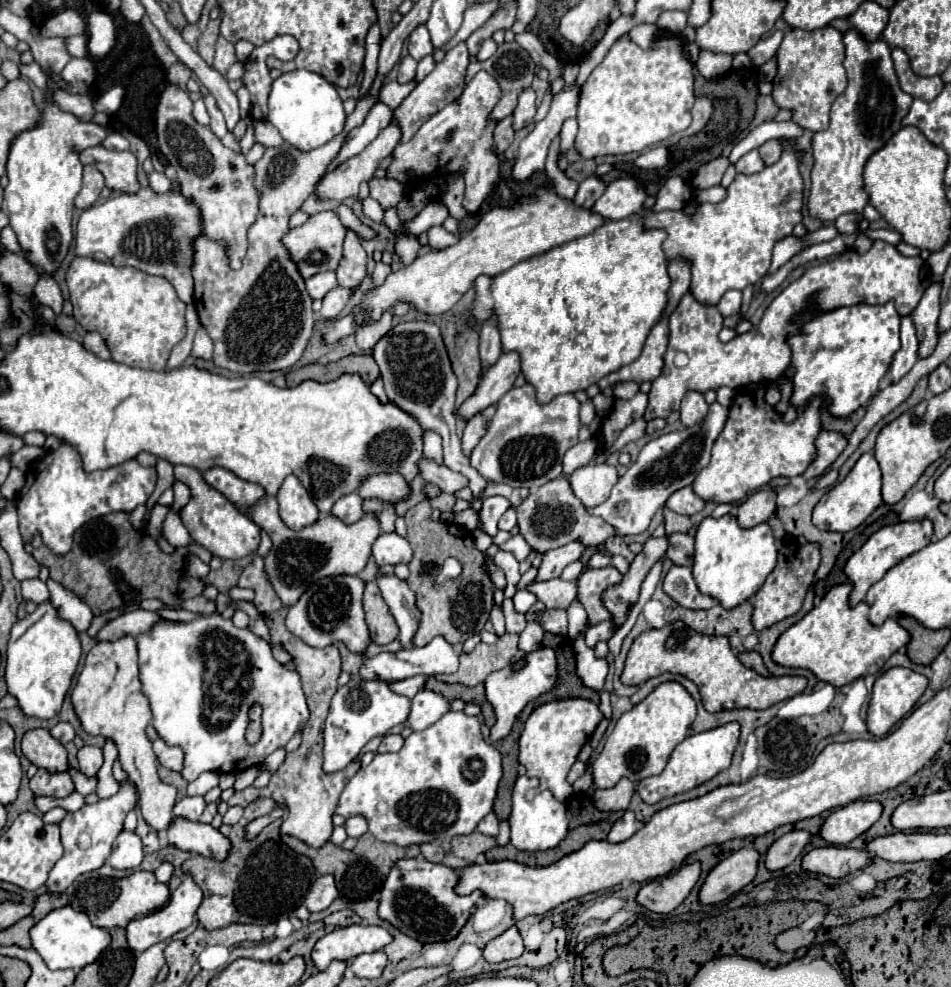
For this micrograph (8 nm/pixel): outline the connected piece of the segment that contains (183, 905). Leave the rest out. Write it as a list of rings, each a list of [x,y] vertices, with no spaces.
[[[186,876],[186,878],[182,880],[182,884],[172,892],[170,900],[168,900],[160,910],[150,912],[150,914],[140,916],[140,918],[134,918],[134,920],[126,926],[130,948],[132,948],[134,952],[144,952],[144,950],[150,948],[152,944],[162,942],[162,940],[174,936],[176,932],[188,928],[188,926],[192,924],[192,920],[194,920],[194,914],[196,914],[200,902],[202,902],[202,890],[194,884],[194,880],[192,880],[190,876]]]

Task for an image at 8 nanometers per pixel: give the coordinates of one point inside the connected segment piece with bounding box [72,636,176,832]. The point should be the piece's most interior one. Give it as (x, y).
(107, 698)

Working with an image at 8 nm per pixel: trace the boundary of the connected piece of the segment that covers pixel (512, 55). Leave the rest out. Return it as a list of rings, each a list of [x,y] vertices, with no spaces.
[[[504,42],[502,46],[498,46],[496,54],[490,60],[482,62],[482,68],[486,72],[492,72],[502,88],[502,98],[490,114],[492,122],[500,122],[514,112],[518,94],[532,84],[536,64],[520,44]]]

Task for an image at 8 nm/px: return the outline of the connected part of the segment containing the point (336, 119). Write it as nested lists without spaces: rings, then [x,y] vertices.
[[[292,70],[284,72],[272,82],[266,120],[280,132],[280,136],[288,144],[296,146],[298,150],[312,150],[342,132],[346,112],[342,108],[342,100],[336,88],[320,74],[310,70]]]

